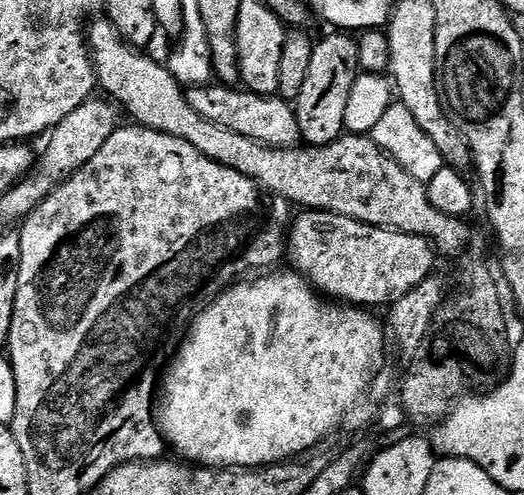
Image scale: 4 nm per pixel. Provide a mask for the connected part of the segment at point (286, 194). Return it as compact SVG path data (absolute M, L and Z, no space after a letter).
M107 18L93 21L86 34L95 80L99 88L106 91L105 96L117 102L125 112L127 109L142 128L176 135L192 143L192 147L208 155L208 159L232 167L232 171L240 171L240 175L252 179L265 192L283 197L291 206L306 211L322 209L325 213L339 213L381 229L427 237L439 254L447 253L450 257L469 247L469 220L444 215L444 211L432 207L426 185L383 152L370 135L347 132L330 145L277 149L236 135L236 131L228 131L228 127L216 127L216 123L208 123L204 115L192 111L183 86L163 62L161 65L145 57L143 50L126 44Z

